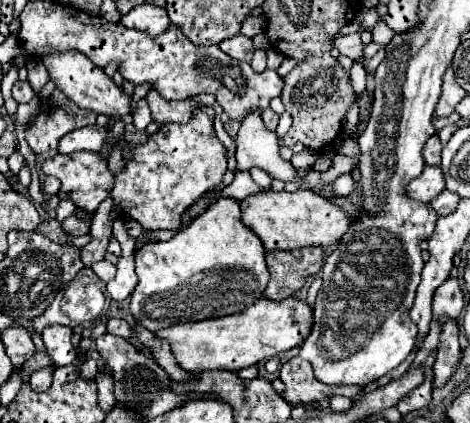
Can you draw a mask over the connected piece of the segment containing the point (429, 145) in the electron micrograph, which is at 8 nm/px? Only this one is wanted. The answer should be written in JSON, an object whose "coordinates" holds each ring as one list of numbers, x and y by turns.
{"coordinates":[[438,134,430,136,430,140,424,146,424,162,428,166,440,166,440,150,442,150,442,144]]}

